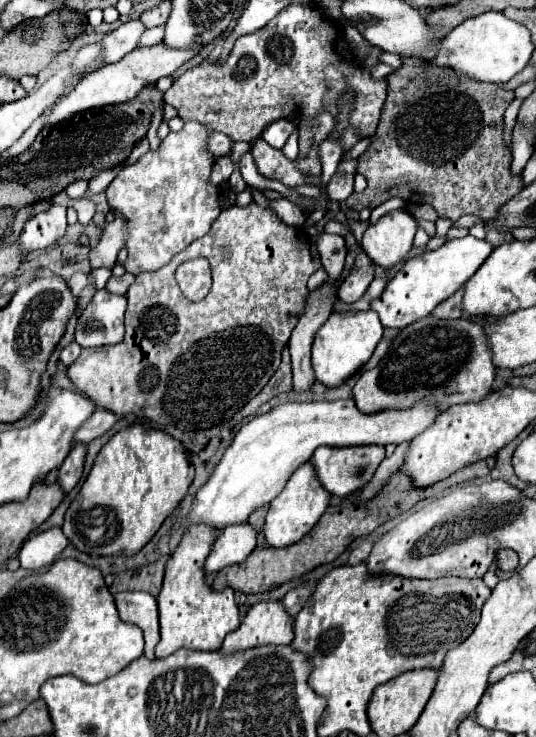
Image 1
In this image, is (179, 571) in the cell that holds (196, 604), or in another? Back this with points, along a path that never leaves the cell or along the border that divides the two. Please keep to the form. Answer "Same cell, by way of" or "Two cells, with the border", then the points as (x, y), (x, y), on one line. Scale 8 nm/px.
Same cell, by way of (183, 590)

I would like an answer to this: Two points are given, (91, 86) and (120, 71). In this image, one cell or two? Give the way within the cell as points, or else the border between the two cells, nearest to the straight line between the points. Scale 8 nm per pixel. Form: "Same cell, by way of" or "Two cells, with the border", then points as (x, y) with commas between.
Same cell, by way of (106, 77)

